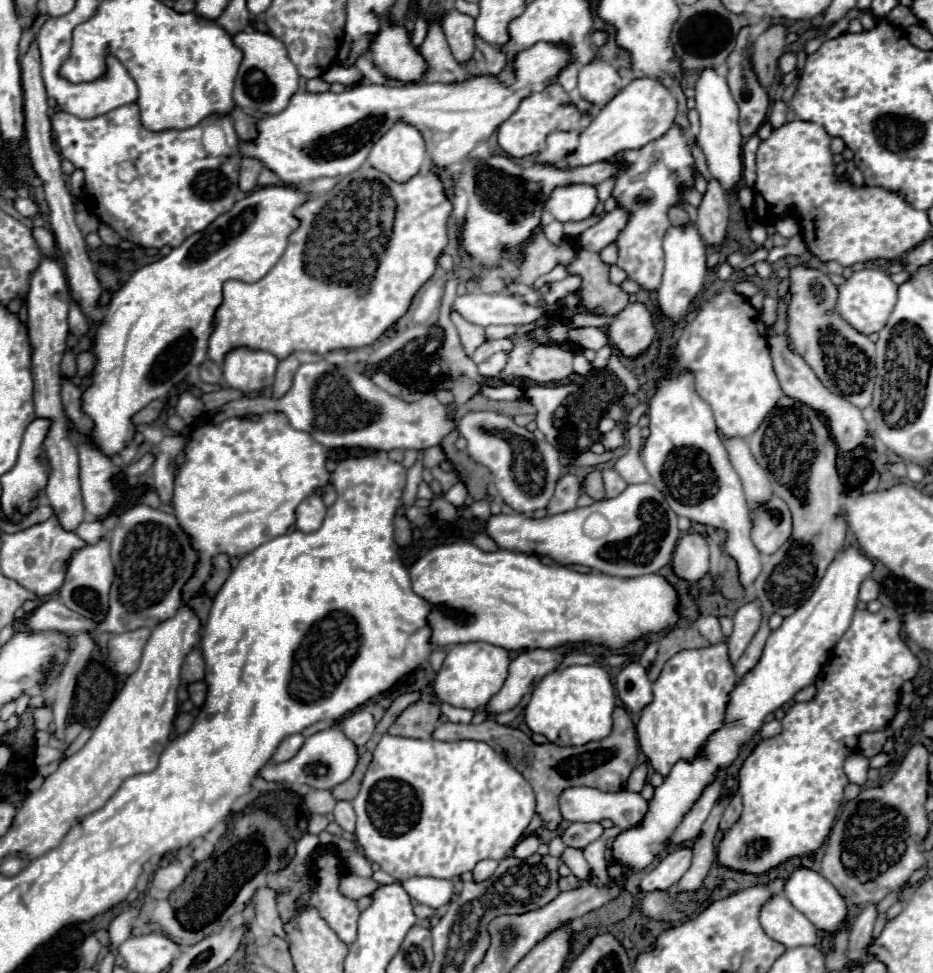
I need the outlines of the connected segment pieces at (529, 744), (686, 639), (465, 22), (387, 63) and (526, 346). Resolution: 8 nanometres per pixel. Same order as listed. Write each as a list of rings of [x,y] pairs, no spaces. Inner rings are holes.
[[[614,710],[614,726],[610,736],[606,736],[600,742],[590,742],[584,746],[558,746],[558,744],[534,744],[524,732],[500,726],[494,720],[486,720],[482,724],[438,724],[432,738],[434,740],[482,740],[490,744],[496,752],[500,752],[518,772],[524,774],[524,778],[532,784],[536,794],[536,812],[540,814],[546,828],[554,830],[560,822],[560,810],[558,810],[558,796],[564,788],[570,786],[590,786],[598,788],[602,792],[620,792],[626,788],[626,780],[630,772],[638,764],[638,738],[632,718],[626,710]]]
[[[676,626],[676,628],[670,628],[666,634],[660,636],[662,638],[662,646],[658,650],[658,656],[654,660],[654,664],[648,668],[648,678],[650,682],[656,682],[660,672],[662,672],[662,666],[680,650],[688,650],[688,648],[706,648],[710,642],[700,636],[700,632],[696,632],[696,628],[690,628],[690,626]]]
[[[452,8],[442,16],[442,30],[454,58],[460,64],[470,60],[474,52],[474,18]]]
[[[386,26],[380,30],[370,54],[384,74],[402,82],[418,82],[426,70],[424,58],[412,48],[410,38],[402,26]]]
[[[524,332],[524,334],[512,334],[508,336],[512,340],[512,348],[508,350],[508,362],[504,366],[504,370],[496,376],[502,382],[512,382],[514,378],[528,378],[536,384],[546,384],[546,382],[560,382],[568,376],[574,374],[572,370],[572,358],[576,354],[576,348],[572,348],[568,342],[564,344],[540,344],[532,332]]]

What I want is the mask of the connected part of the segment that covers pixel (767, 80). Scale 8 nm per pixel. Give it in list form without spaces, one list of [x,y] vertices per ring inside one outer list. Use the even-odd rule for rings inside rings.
[[[774,24],[754,42],[752,62],[764,86],[770,86],[778,74],[778,58],[786,52],[786,34],[788,28],[784,24]]]

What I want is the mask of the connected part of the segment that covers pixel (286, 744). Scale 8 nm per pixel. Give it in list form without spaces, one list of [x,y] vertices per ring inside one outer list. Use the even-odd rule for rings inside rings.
[[[292,734],[292,736],[284,738],[284,740],[282,740],[282,744],[278,746],[278,750],[274,752],[272,760],[274,760],[274,762],[290,760],[290,758],[300,750],[300,746],[302,746],[302,744],[304,744],[304,736],[302,736],[302,734]]]

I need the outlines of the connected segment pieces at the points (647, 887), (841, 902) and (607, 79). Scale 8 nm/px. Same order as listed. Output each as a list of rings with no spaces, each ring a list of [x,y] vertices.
[[[680,848],[680,850],[666,854],[660,860],[660,866],[656,862],[656,866],[648,874],[644,874],[640,882],[642,894],[652,892],[652,890],[668,890],[674,884],[678,884],[680,878],[688,872],[692,864],[692,856],[694,856],[692,848]]]
[[[804,866],[792,870],[786,878],[784,894],[796,910],[824,932],[836,932],[846,920],[846,900],[816,870]]]
[[[594,58],[578,74],[578,90],[570,92],[573,101],[576,96],[592,102],[594,106],[604,106],[620,90],[620,74],[604,58]]]

